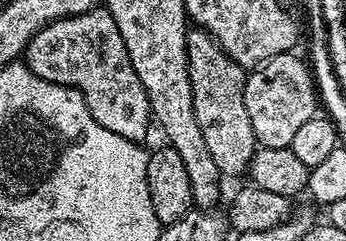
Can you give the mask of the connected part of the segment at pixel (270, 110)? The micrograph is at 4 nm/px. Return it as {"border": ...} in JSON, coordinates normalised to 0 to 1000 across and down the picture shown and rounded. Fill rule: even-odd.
{"border":[[[861,220],[803,224],[740,274],[714,311],[708,448],[731,515],[737,585],[766,614],[824,614],[847,598],[847,564],[882,498],[913,485],[916,378],[902,278],[861,241]]]}

